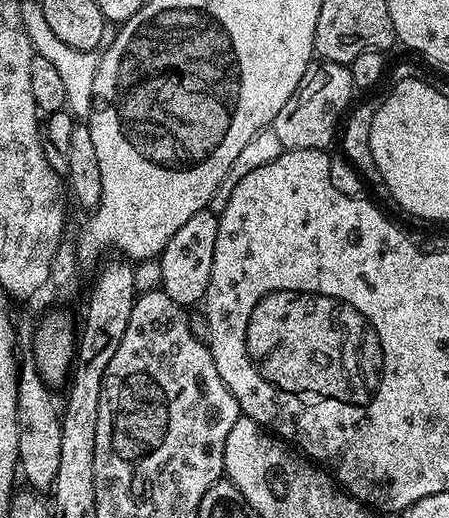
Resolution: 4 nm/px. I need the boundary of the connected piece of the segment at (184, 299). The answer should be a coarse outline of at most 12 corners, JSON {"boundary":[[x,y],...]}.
{"boundary":[[193,213],[158,261],[178,307],[202,304],[219,217]]}

